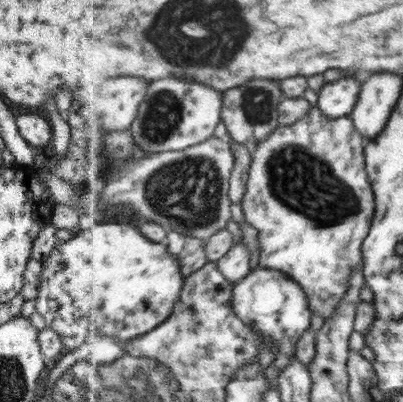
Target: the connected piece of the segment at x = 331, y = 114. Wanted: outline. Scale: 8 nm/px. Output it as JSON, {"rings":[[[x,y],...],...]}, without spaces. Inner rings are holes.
{"rings":[[[340,79],[326,83],[319,92],[317,106],[329,118],[350,116],[358,104],[363,83],[358,79]]]}

